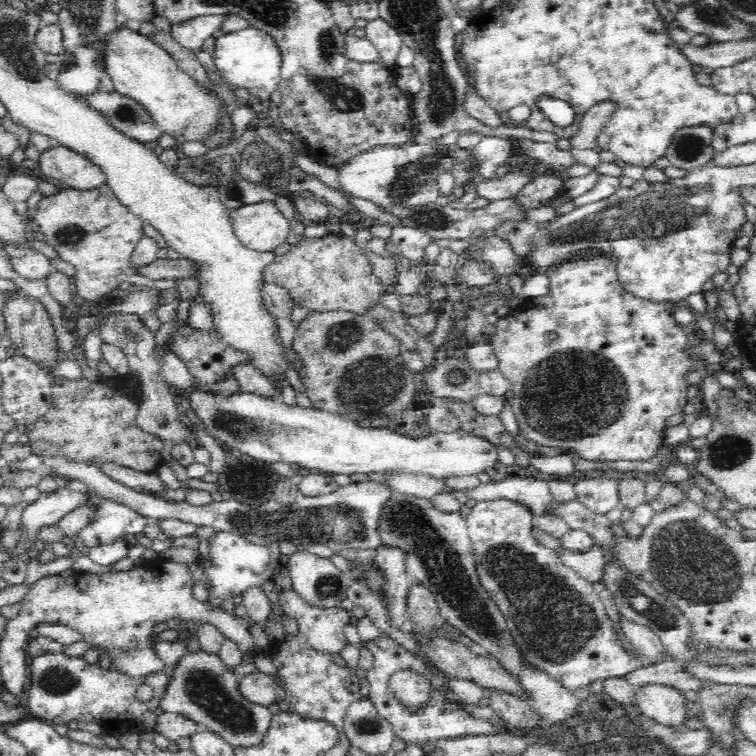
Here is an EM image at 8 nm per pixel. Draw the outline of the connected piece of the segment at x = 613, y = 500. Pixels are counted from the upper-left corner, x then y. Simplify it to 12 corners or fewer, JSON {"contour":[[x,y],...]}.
{"contour":[[575,478],[575,499],[604,516],[619,505],[614,478]]}

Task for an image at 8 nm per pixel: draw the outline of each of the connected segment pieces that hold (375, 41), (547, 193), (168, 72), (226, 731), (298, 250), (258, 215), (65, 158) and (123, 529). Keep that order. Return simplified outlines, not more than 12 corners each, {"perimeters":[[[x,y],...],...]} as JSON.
{"perimeters":[[[382,17],[366,21],[366,36],[385,67],[394,68],[400,33]],[[544,171],[518,192],[522,207],[541,207],[565,177]],[[136,26],[103,36],[113,90],[142,104],[180,145],[221,111]],[[186,648],[158,709],[234,749],[261,746],[267,706],[218,653]],[[355,240],[292,246],[262,272],[309,312],[380,303]],[[272,199],[230,210],[238,241],[255,252],[286,243],[292,224]],[[62,145],[37,162],[48,182],[96,190],[107,184],[99,166]],[[90,493],[96,518],[79,533],[89,547],[144,533],[147,517]]]}

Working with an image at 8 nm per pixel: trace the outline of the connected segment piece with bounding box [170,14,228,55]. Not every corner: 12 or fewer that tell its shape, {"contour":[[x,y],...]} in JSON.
{"contour":[[227,14],[208,15],[171,26],[170,35],[194,55]]}

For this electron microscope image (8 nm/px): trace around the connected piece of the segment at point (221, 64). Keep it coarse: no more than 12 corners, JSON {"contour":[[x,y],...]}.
{"contour":[[250,26],[215,40],[212,58],[232,88],[258,104],[277,90],[276,39]]}

